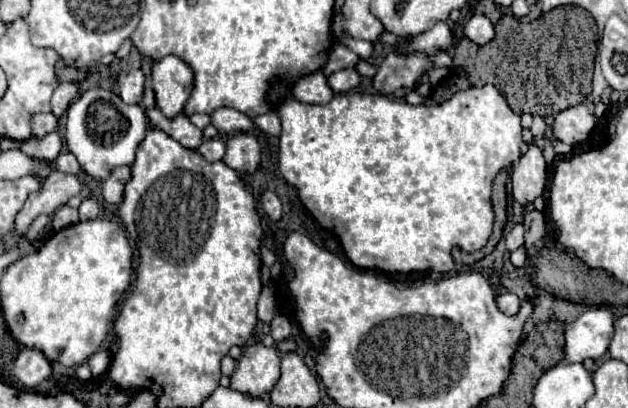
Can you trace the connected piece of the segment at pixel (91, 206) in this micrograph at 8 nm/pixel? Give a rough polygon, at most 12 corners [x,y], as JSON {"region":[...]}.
{"region":[[95,197],[79,207],[81,221],[99,217],[101,207]]}

